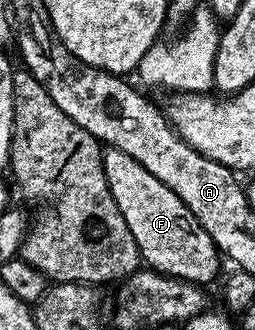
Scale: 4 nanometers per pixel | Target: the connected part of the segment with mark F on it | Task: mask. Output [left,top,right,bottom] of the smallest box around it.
[104,149,222,284]

